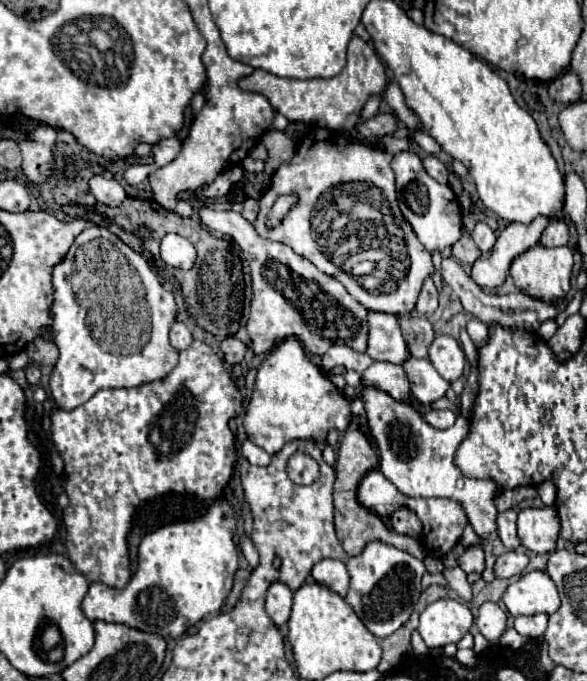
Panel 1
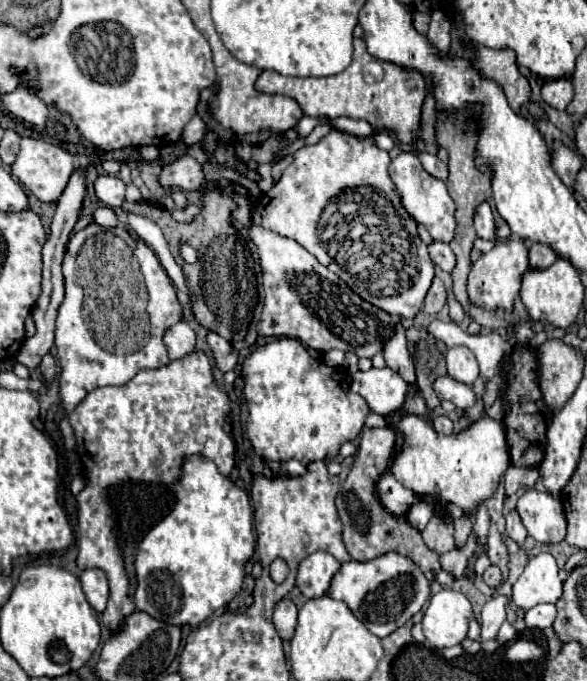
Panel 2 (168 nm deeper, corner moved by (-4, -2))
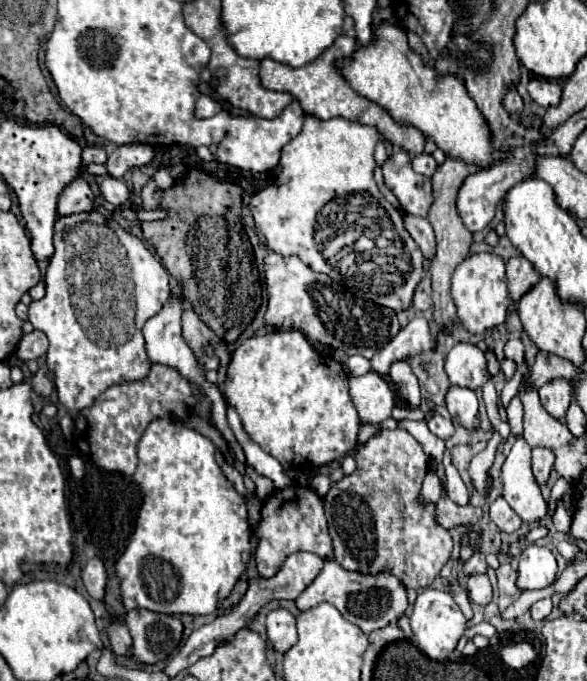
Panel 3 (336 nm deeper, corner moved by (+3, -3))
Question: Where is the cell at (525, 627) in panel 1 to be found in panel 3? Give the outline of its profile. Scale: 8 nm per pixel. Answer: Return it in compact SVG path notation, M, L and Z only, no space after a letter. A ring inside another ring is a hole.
M542 598L530 608L530 614L534 620L544 620L550 612L552 612L552 600L550 598Z

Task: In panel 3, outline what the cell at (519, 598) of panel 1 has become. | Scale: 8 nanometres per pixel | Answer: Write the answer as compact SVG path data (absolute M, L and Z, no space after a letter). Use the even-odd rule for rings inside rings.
M530 544L520 554L520 570L518 570L518 586L522 590L546 588L556 580L556 558L550 548L540 544Z

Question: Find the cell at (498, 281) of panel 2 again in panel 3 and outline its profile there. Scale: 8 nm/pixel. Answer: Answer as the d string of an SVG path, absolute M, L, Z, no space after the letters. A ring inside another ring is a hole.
M474 254L468 256L452 276L452 298L458 310L462 326L470 334L482 334L490 328L504 324L508 314L508 290L506 290L506 264L498 254Z

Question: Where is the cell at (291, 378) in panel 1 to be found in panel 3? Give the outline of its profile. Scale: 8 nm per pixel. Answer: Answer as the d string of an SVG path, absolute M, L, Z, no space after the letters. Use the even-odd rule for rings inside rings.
M278 330L244 340L232 354L222 394L238 412L248 436L288 468L300 464L322 466L350 454L356 446L360 418L348 394L348 374L340 362L320 356L300 330Z

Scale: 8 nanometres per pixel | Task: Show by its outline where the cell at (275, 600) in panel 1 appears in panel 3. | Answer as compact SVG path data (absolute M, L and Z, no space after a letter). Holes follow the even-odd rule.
M282 608L272 610L268 614L268 618L266 618L266 628L268 628L270 644L280 654L288 652L298 642L296 620L294 620L294 616L288 610L282 610Z

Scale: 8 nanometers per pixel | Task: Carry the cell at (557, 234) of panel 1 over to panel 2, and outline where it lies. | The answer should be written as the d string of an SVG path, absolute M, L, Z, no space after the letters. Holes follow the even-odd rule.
M533 243L529 249L529 267L537 267L537 269L547 269L549 265L553 265L557 261L557 253L543 243Z

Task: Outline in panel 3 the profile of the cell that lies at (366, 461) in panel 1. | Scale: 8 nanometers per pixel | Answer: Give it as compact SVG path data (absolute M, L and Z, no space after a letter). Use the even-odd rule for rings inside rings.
M380 430L364 446L356 450L356 470L344 476L330 488L324 498L324 510L328 518L328 530L334 546L334 560L350 572L380 574L388 572L396 576L404 588L428 588L442 566L448 562L453 550L453 540L444 526L436 522L436 506L420 504L420 486L428 472L428 456L416 438L406 430Z

